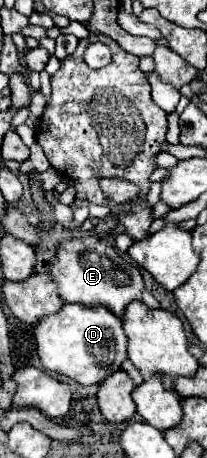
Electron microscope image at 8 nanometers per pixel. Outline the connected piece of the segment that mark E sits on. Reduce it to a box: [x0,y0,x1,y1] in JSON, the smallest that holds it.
[51,233,145,317]

